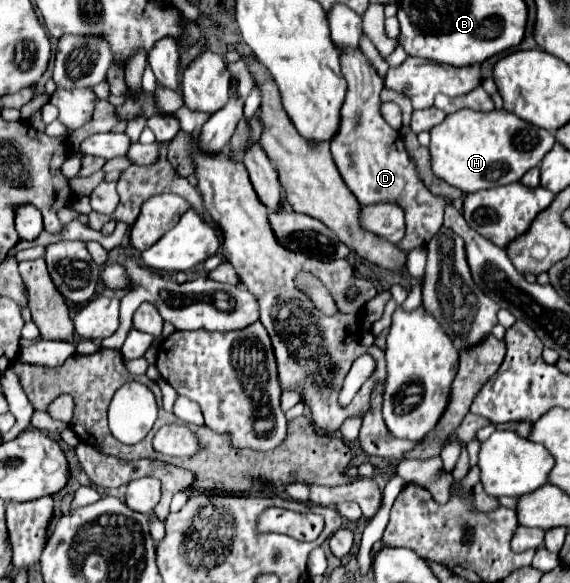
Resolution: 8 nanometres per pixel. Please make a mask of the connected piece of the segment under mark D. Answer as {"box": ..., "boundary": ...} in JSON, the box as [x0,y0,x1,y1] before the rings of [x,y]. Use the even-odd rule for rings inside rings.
{"box":[330,48,450,252],"boundary":[[[344,48],[340,52],[340,64],[348,82],[348,92],[342,106],[342,128],[330,142],[338,172],[362,206],[374,202],[394,202],[406,212],[406,234],[398,248],[408,252],[418,246],[426,246],[430,238],[442,228],[444,208],[450,204],[450,198],[436,196],[426,188],[418,176],[416,162],[404,148],[400,132],[392,130],[384,122],[380,114],[380,90],[384,84],[362,50]]]}

